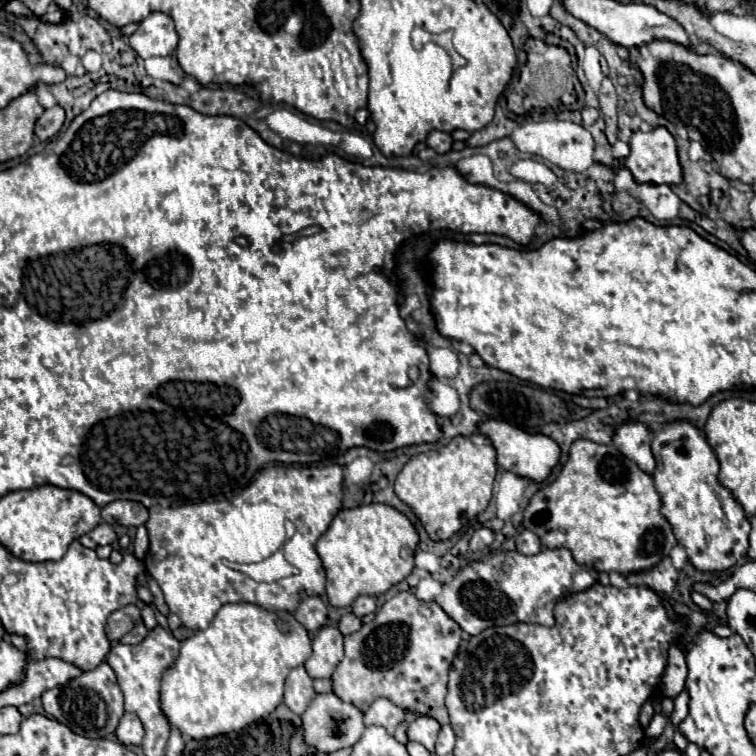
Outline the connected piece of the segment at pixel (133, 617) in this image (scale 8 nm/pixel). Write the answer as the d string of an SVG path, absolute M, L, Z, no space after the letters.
M127 605L123 609L113 611L113 615L109 615L107 625L105 625L107 639L111 643L117 643L137 621L141 621L141 615L139 615L139 609L135 605Z

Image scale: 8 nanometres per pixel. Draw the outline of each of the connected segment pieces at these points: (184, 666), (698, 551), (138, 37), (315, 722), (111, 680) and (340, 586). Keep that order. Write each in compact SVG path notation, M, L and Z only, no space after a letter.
M227 603L213 623L181 643L179 657L161 681L161 707L173 727L191 739L241 731L273 713L283 701L289 671L311 655L307 629L289 611L267 611L255 603Z
M669 421L653 431L651 451L657 461L653 479L661 495L663 517L671 523L689 561L701 571L733 567L749 549L751 523L735 495L719 483L719 461L701 429L691 421Z
M151 13L129 37L129 45L143 59L153 55L171 55L177 47L177 31L173 19L165 13Z
M325 693L317 695L303 713L303 729L305 729L305 743L317 747L319 751L333 753L343 747L353 747L357 739L361 739L365 725L363 725L363 713L355 705L341 701L335 693Z
M101 663L97 669L83 673L81 677L75 677L75 679L67 681L65 685L47 689L41 695L41 701L43 701L43 709L47 715L51 715L59 723L67 725L73 733L85 735L91 739L103 739L103 737L111 735L117 729L117 725L125 713L123 693L117 685L117 677L115 677L113 669L107 663Z
M371 503L371 505L361 505L355 509L341 509L329 529L321 535L317 541L317 553L323 561L323 567L327 571L327 597L329 603L335 607L347 607L351 605L359 595L381 595L389 587L401 583L407 579L413 569L415 569L415 549L419 543L419 535L415 525L407 519L405 513L397 511L391 505L381 505L381 503Z

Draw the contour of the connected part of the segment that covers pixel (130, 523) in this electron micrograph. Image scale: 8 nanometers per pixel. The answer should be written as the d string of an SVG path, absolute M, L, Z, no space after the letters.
M113 501L101 509L101 515L109 525L119 523L125 527L137 527L149 519L149 511L137 501Z

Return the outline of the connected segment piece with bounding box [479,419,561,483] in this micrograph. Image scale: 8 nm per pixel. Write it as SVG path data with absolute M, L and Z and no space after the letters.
M489 419L485 423L479 425L479 433L487 435L497 451L497 463L507 469L507 471L513 471L515 475L521 475L529 481L537 481L537 483L543 483L551 469L559 463L559 455L561 455L561 449L559 445L547 437L547 435L541 435L541 433L527 433L519 427L513 427L505 421L497 421L497 419Z

